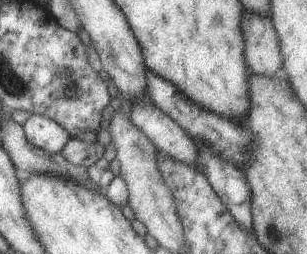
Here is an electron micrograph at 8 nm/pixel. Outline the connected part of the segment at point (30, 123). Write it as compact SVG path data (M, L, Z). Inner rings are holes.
M30 114L22 130L28 143L50 154L61 152L71 139L60 125L39 114Z

